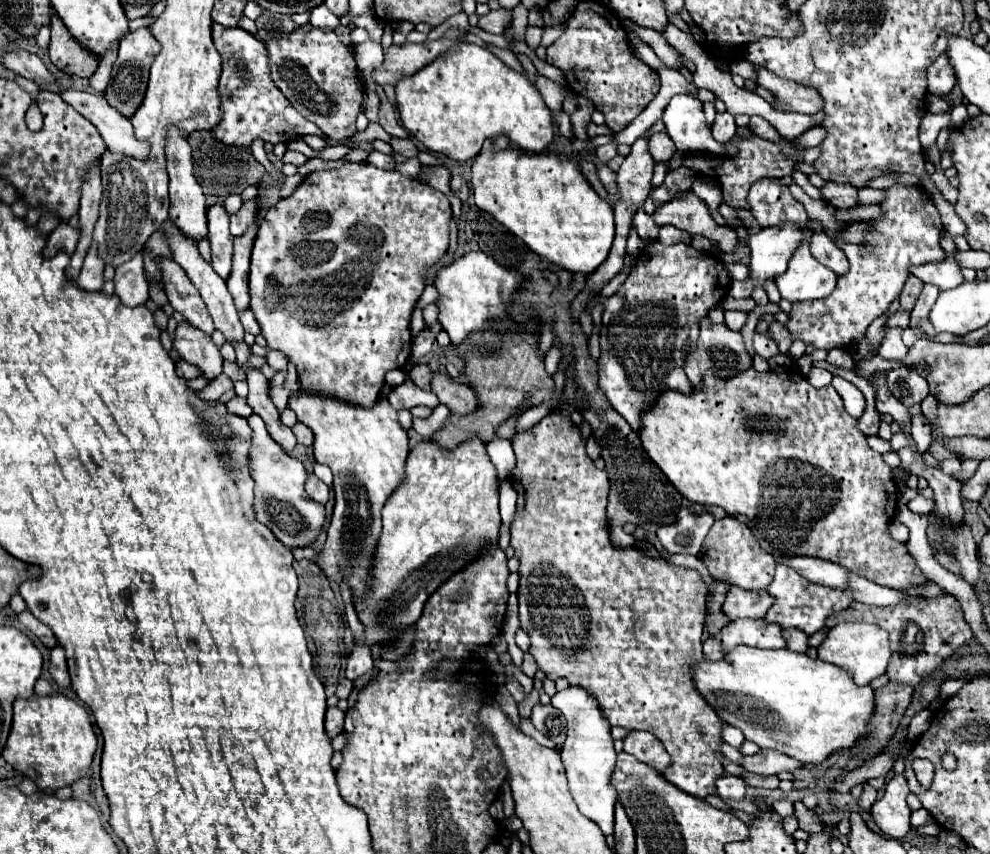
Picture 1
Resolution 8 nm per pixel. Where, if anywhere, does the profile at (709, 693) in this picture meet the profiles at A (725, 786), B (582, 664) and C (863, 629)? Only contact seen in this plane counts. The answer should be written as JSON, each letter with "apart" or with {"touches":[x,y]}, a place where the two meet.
{"A":"apart","B":{"touches":[700,693]},"C":{"touches":[846,670]}}

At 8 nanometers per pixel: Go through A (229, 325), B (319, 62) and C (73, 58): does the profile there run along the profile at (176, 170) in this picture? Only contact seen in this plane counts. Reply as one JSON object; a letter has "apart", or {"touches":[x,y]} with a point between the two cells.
{"A":{"touches":[182,233]},"B":"apart","C":"apart"}

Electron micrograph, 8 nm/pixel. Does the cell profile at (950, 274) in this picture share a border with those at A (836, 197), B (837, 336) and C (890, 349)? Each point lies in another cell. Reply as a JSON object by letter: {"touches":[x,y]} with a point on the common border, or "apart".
{"A":"apart","B":{"touches":[926,263]},"C":"apart"}

